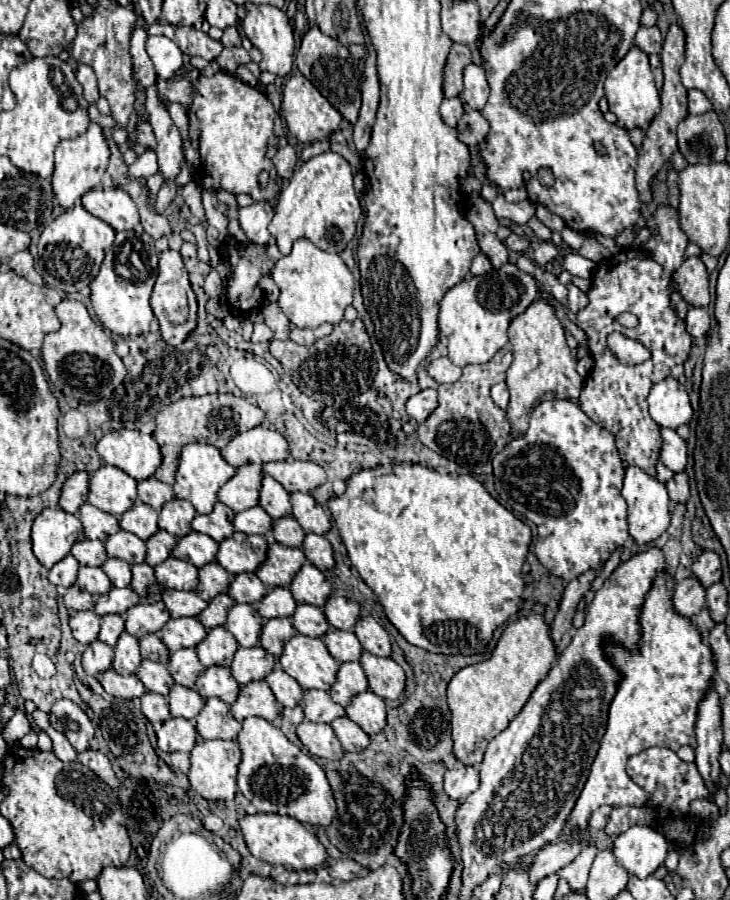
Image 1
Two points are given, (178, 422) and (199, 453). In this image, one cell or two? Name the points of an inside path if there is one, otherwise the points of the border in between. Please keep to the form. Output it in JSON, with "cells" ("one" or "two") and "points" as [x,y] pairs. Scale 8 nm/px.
{"cells":"two","points":[[172,485],[175,483],[176,473],[179,467],[179,456],[182,452],[183,446],[195,442],[204,442],[218,447],[218,449],[221,451]]}

